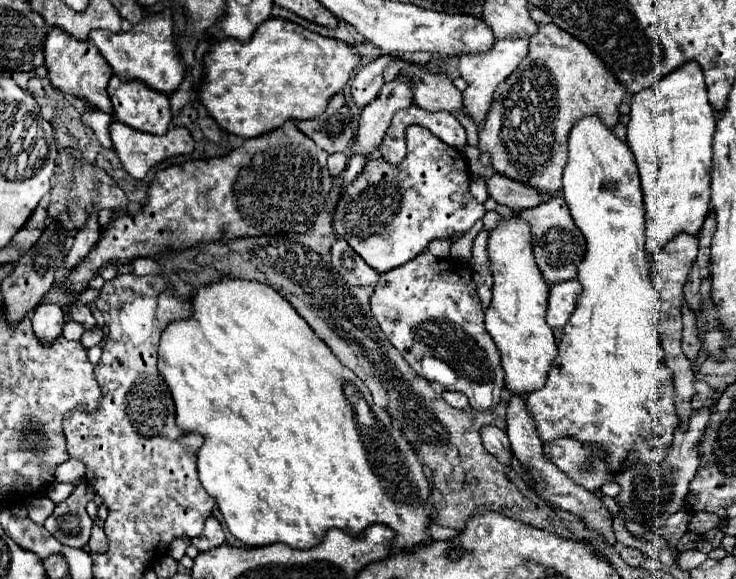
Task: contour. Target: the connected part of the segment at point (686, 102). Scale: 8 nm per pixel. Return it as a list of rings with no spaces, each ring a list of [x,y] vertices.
[[[685,63],[667,77],[659,79],[655,87],[635,93],[631,97],[631,113],[627,123],[627,145],[635,157],[641,191],[645,201],[647,225],[647,255],[653,259],[679,233],[699,235],[705,217],[711,213],[711,135],[715,133],[715,113],[707,101],[707,87],[697,63]]]

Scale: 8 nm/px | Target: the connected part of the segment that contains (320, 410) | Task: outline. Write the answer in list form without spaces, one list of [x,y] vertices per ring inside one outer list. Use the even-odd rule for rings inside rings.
[[[223,279],[219,283],[199,287],[193,297],[193,317],[183,319],[183,321],[173,321],[161,335],[159,371],[161,371],[163,379],[167,381],[167,387],[173,395],[175,409],[177,409],[177,425],[185,431],[197,431],[205,439],[205,443],[197,455],[199,481],[201,481],[203,489],[215,497],[231,535],[237,541],[241,541],[243,545],[263,547],[263,545],[271,545],[271,543],[285,543],[291,547],[315,547],[323,541],[323,537],[329,529],[339,527],[341,531],[349,533],[351,537],[361,537],[365,527],[369,527],[373,523],[383,523],[395,531],[393,547],[397,551],[413,551],[415,547],[431,541],[431,537],[427,535],[427,527],[433,521],[437,511],[425,509],[425,505],[429,503],[429,495],[431,495],[431,483],[429,483],[429,479],[423,471],[423,463],[415,455],[413,447],[407,443],[403,433],[391,425],[389,413],[383,407],[373,403],[371,393],[365,387],[365,383],[333,355],[333,351],[325,345],[323,339],[317,337],[317,333],[293,309],[293,305],[287,299],[283,299],[277,291],[273,291],[271,287],[261,285],[261,283],[243,281],[243,279]],[[345,385],[353,385],[363,395],[363,399],[367,401],[367,405],[375,417],[373,427],[363,427],[361,423],[357,423],[355,409],[347,401],[345,391],[343,391]]]

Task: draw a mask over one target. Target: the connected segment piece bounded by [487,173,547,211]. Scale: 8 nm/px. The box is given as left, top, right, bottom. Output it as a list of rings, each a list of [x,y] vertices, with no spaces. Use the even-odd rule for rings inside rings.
[[[497,173],[487,179],[487,193],[489,193],[489,197],[495,203],[505,205],[511,211],[517,211],[517,209],[521,211],[521,209],[537,207],[539,203],[547,201],[547,195],[535,191],[533,187],[517,183],[517,181],[511,181],[511,179],[501,177]]]

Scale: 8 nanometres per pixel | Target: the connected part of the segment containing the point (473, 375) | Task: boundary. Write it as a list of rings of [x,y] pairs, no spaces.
[[[429,251],[419,253],[415,259],[399,265],[379,277],[375,291],[371,295],[371,313],[379,323],[391,345],[401,351],[405,361],[413,371],[427,379],[439,383],[447,391],[461,391],[467,395],[473,409],[491,409],[499,403],[501,391],[505,389],[505,373],[501,369],[501,355],[491,335],[485,329],[485,313],[477,295],[467,263],[453,259],[437,259]]]

